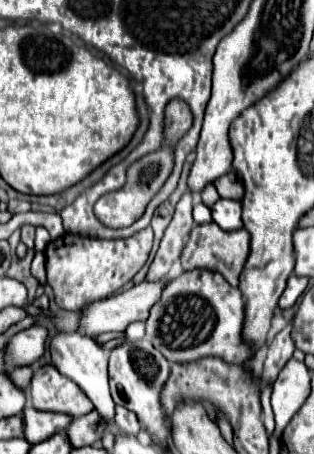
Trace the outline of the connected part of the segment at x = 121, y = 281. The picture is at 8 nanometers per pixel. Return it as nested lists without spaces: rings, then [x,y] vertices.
[[[150,227],[126,239],[94,239],[66,233],[50,241],[44,255],[46,255],[48,285],[54,289],[56,305],[64,311],[80,311],[80,305],[86,305],[88,301],[114,295],[146,263],[150,249],[152,249]]]

